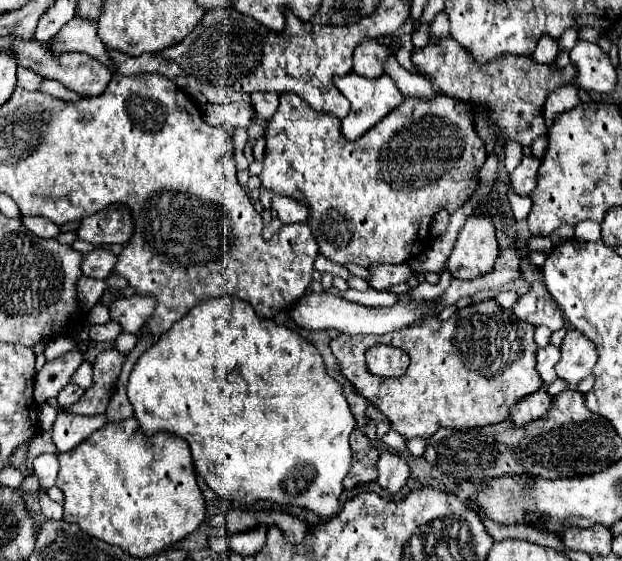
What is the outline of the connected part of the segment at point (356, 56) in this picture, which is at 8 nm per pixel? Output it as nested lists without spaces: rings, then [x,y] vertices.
[[[377,39],[361,41],[353,53],[353,71],[363,77],[379,77],[383,73],[383,63],[387,55],[389,49],[385,43]]]

